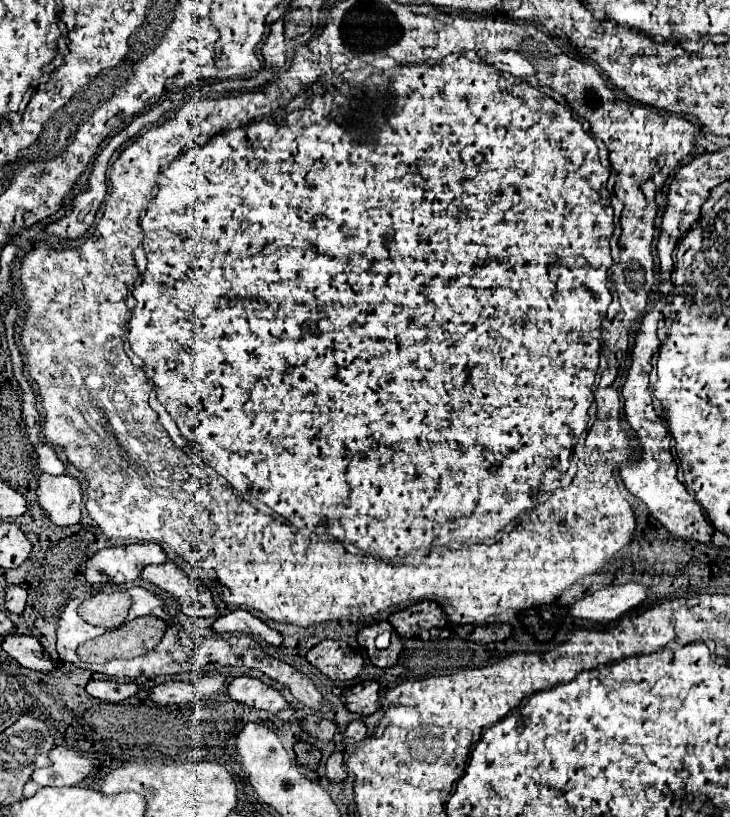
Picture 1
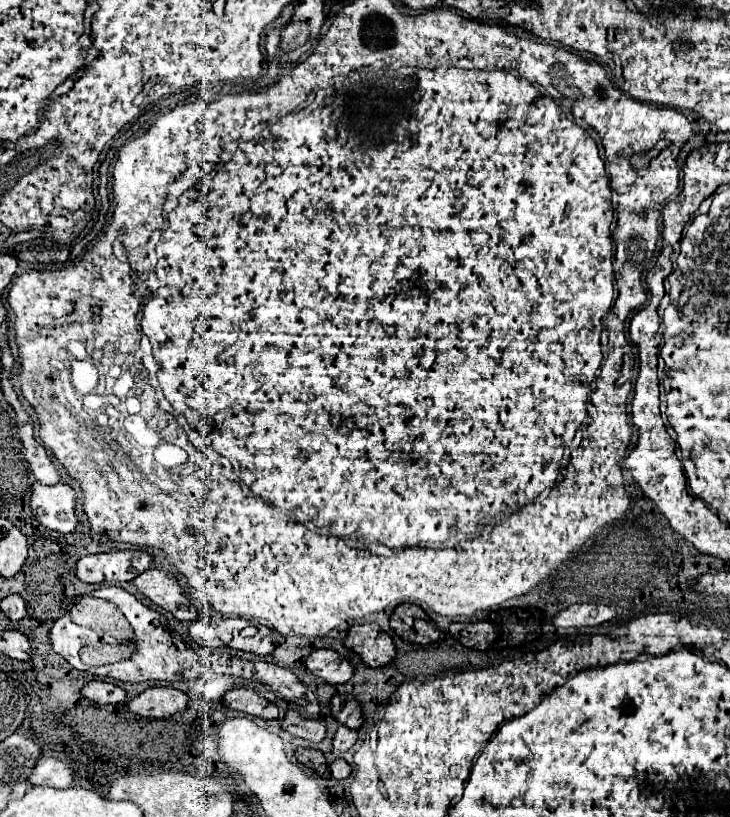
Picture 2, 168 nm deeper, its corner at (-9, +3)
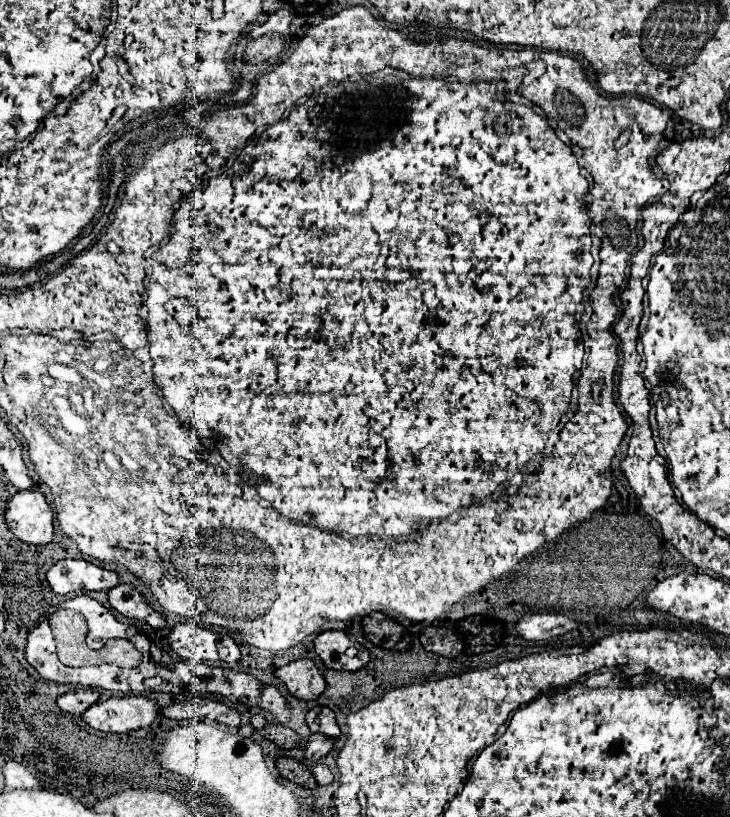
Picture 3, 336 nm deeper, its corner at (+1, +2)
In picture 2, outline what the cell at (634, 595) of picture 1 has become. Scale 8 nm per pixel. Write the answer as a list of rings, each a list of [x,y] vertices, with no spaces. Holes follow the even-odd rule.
[[[572,604],[570,608],[558,612],[552,618],[552,624],[556,628],[582,628],[582,626],[598,626],[602,622],[608,622],[616,616],[616,610],[612,606],[602,604]]]

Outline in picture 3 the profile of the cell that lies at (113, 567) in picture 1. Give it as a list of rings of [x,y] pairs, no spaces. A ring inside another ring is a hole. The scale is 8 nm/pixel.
[[[62,559],[46,575],[58,595],[76,591],[108,591],[120,583],[116,571],[108,571],[84,559]]]

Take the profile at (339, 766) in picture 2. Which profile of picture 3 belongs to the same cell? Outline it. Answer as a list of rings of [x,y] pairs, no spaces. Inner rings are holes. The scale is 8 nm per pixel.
[[[318,763],[318,765],[314,765],[314,767],[312,767],[312,773],[314,773],[314,777],[316,777],[318,785],[330,785],[330,783],[334,781],[334,775],[332,775],[332,771],[330,771],[330,767],[328,767],[328,765]]]

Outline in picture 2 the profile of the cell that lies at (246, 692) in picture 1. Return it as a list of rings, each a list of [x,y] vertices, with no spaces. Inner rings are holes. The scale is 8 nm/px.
[[[234,688],[222,698],[222,706],[228,710],[258,716],[262,720],[274,720],[280,716],[278,708],[248,688]]]

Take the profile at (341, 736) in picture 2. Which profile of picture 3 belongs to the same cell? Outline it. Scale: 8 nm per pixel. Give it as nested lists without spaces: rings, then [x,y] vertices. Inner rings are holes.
[[[312,733],[308,743],[306,743],[306,757],[312,761],[320,761],[326,757],[334,747],[334,741],[322,733]]]

